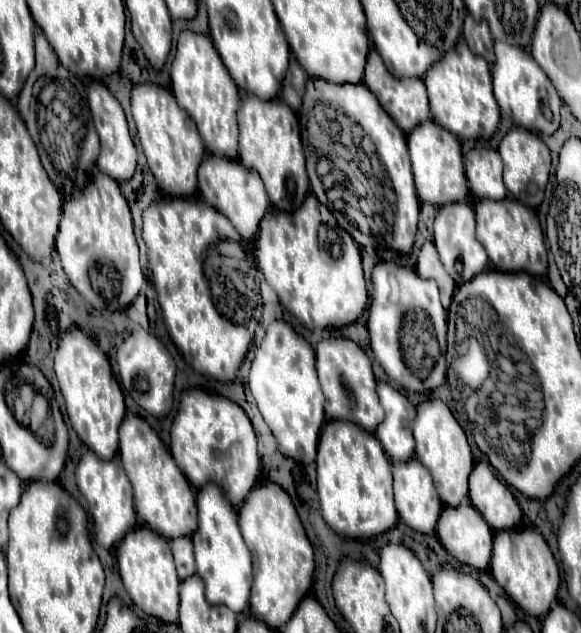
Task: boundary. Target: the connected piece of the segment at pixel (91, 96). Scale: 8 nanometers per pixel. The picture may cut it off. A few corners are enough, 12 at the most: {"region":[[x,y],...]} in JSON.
{"region":[[89,79],[97,167],[125,181],[137,149],[125,111],[107,85]]}

